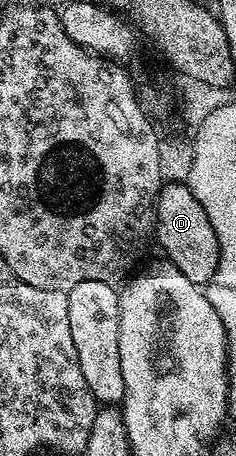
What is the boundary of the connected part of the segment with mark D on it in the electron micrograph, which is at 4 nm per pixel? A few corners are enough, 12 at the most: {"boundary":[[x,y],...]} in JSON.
{"boundary":[[187,183],[156,195],[155,243],[190,282],[216,280],[218,234]]}

